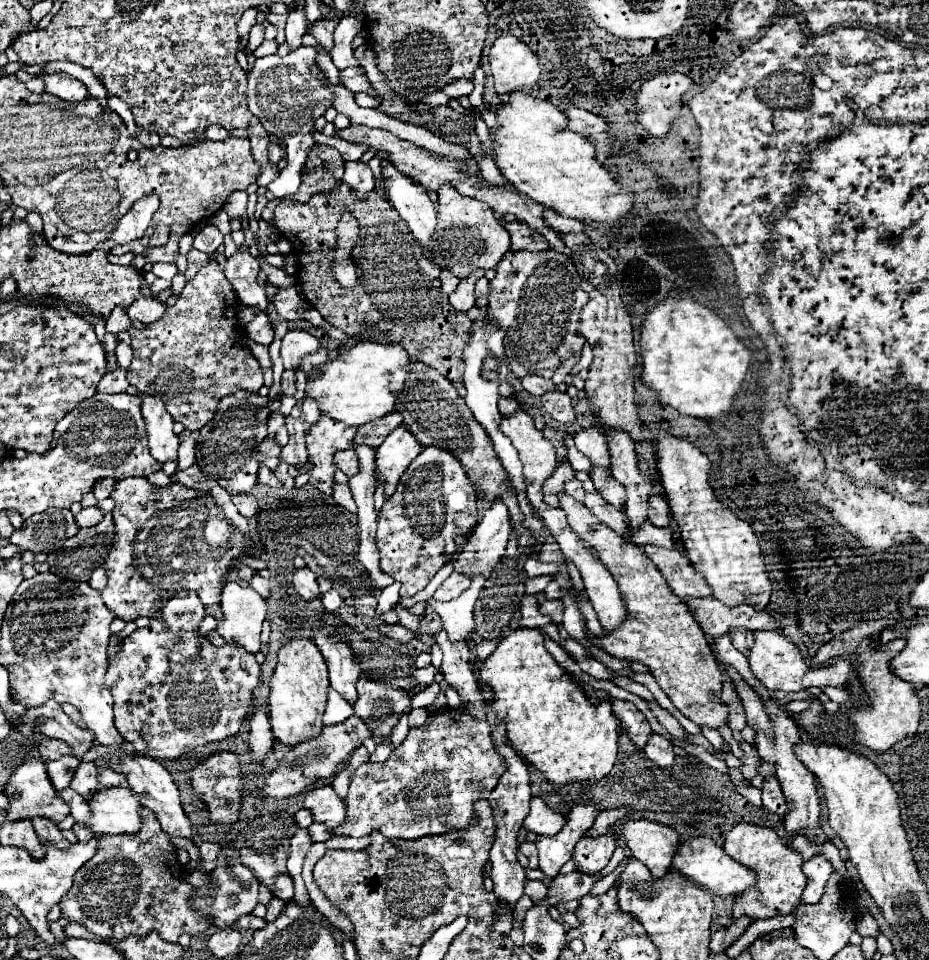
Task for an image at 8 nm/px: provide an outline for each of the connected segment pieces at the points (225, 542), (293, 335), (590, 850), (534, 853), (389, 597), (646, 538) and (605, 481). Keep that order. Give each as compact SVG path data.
M124 478L114 484L110 498L116 500L112 510L114 518L114 542L104 562L108 572L108 584L102 590L104 604L122 620L136 620L140 616L160 616L168 598L172 598L178 590L192 588L202 598L206 608L206 616L214 616L222 620L220 594L226 584L228 572L234 568L234 562L240 562L246 556L260 558L258 546L246 546L244 534L234 530L228 524L226 514L208 492L186 488L178 482L172 482L164 488L152 485L146 478Z
M288 330L286 336L282 338L282 348L280 356L284 360L286 370L296 370L302 356L316 352L320 348L320 340L304 330Z
M608 831L598 838L580 838L576 848L574 848L574 860L578 864L578 870L582 870L584 874L594 874L600 872L608 866L612 854L614 854L616 842L612 832Z
M524 842L520 846L520 852L530 860L530 868L538 868L538 850L534 842Z
M394 582L379 593L378 608L374 614L374 618L380 619L382 614L390 611L399 602L399 591L401 588L400 582Z
M646 520L646 524L640 526L640 530L630 530L628 538L632 544L638 544L638 546L646 546L646 544L660 546L660 548L674 548L676 546L674 532L670 528L658 528L654 524L650 524L648 520Z
M592 464L590 466L590 480L594 482L596 492L600 492L612 506L618 506L620 510L624 508L624 500L626 500L624 486L616 478L612 478L608 470Z

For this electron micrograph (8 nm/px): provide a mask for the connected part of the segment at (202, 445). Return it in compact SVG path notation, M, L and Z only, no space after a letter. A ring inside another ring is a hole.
M236 392L220 400L220 414L210 424L196 432L196 464L202 474L216 480L228 494L248 494L256 484L258 472L258 444L266 438L266 424L270 408L268 398L252 392Z

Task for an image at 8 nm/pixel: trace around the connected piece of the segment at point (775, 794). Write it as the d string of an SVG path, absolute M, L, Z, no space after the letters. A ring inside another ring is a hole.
M766 776L764 778L764 784L762 784L762 804L766 810L778 814L778 816L784 816L786 812L786 800L784 800L784 794L782 794L782 788L776 780L776 776Z

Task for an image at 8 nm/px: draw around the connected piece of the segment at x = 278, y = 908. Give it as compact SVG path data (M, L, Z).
M272 898L272 900L270 900L270 904L266 906L266 916L264 916L264 920L266 920L266 922L276 920L276 918L278 918L278 914L284 910L284 906L286 906L286 902L284 902L284 900Z

